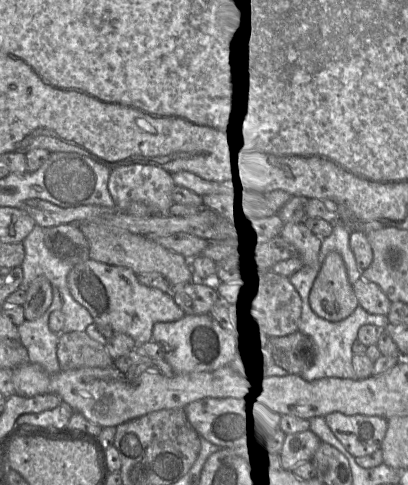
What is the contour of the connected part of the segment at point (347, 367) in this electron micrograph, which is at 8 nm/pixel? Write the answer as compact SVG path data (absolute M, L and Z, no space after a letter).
M304 265L299 271L291 275L292 281L302 299L299 330L309 336L314 343L314 358L311 364L307 365L302 371L302 378L307 381L326 377L356 379L357 377L352 366L352 345L357 341L359 328L365 324L371 324L383 329L387 325L388 320L385 315L369 313L359 305L348 317L337 322L330 322L319 317L313 311L309 301L310 290L318 274L319 267Z

